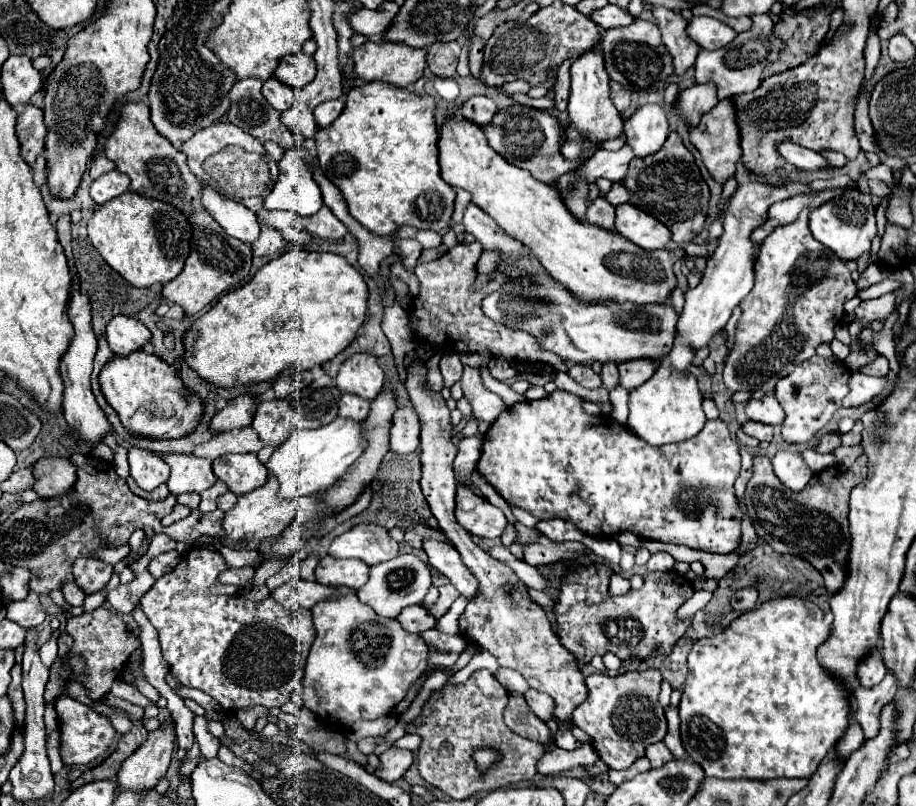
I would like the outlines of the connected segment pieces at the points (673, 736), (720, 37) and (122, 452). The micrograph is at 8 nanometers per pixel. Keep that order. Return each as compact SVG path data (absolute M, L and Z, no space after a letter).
M668 707L666 709L666 719L668 719L668 735L664 737L664 743L674 753L674 757L686 757L686 751L684 751L682 741L680 741L680 717L678 717L678 709Z
M694 17L688 23L688 35L702 49L722 49L730 41L734 41L738 33L714 17Z
M118 445L116 449L116 455L114 455L114 465L116 465L116 473L120 477L128 477L128 461L126 461L126 447Z

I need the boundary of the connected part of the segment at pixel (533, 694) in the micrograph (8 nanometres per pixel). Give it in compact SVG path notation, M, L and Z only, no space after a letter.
M528 689L524 693L524 699L528 703L528 707L542 719L542 721L548 721L554 717L554 701L546 695L546 693L540 693L536 689Z

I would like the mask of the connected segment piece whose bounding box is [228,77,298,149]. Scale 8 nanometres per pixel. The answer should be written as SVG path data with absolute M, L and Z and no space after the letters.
M248 77L236 81L230 91L230 99L230 123L256 137L260 143L274 141L284 149L298 145L298 141L294 141L294 135L286 133L286 127L280 123L280 113L276 109L270 109L270 105L266 103L260 79Z

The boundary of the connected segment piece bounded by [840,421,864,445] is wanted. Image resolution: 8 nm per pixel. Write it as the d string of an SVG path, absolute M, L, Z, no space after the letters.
M856 421L856 425L854 425L852 431L840 435L842 445L856 445L856 443L860 443L860 439L862 439L862 429L864 429L864 425L862 425L860 421Z

